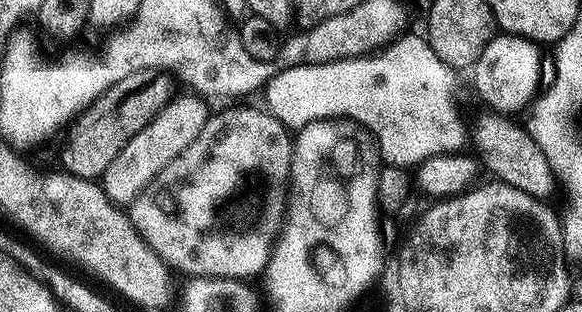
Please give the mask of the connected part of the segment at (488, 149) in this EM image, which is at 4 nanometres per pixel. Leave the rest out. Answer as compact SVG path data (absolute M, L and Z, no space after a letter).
M496 118L486 122L480 130L475 130L474 141L481 149L478 153L479 160L492 171L497 182L514 187L518 191L526 191L526 195L548 199L548 196L558 188L558 180L542 147L532 138L523 124L514 125L513 120Z

